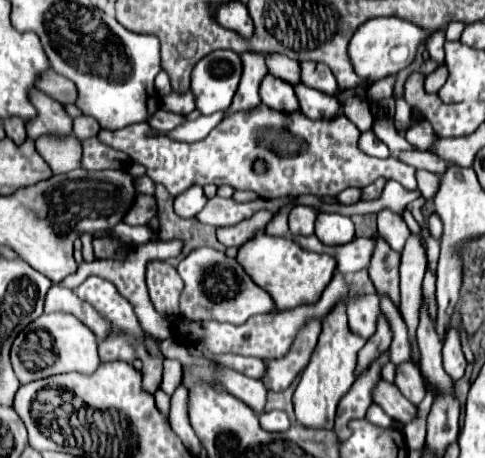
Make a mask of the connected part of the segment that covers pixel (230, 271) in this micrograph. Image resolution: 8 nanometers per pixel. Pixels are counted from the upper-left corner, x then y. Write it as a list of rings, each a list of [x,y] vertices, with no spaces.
[[[208,246],[192,250],[178,264],[178,274],[184,280],[184,290],[180,294],[180,312],[190,320],[206,320],[214,316],[222,322],[244,324],[250,316],[272,312],[276,306],[272,296],[246,274],[236,258],[230,258],[226,252]]]

